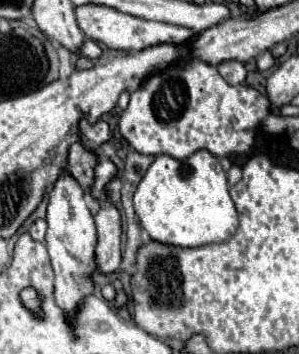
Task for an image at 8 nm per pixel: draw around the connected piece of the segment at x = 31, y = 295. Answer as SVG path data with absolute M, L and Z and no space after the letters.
M33 289L21 291L21 299L23 299L23 303L25 303L27 309L31 309L37 315L41 315L41 301L39 301L39 297L37 297L37 293Z

